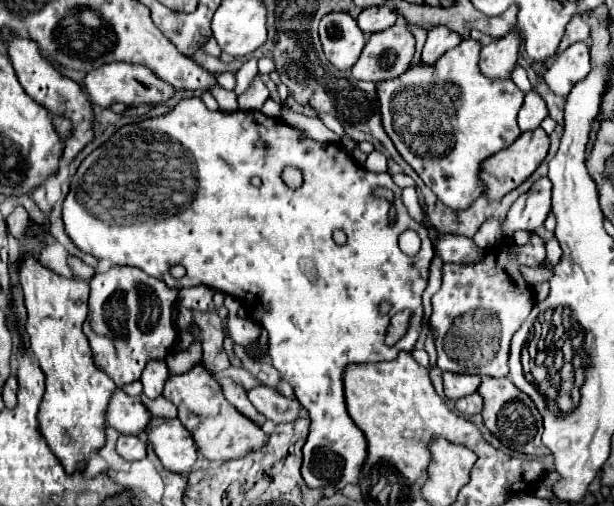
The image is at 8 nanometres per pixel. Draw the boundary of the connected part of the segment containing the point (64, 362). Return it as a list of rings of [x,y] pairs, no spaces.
[[[35,256],[21,258],[19,284],[27,304],[29,348],[39,358],[47,384],[39,412],[41,432],[67,472],[73,472],[85,468],[89,452],[105,444],[105,408],[115,390],[113,380],[97,368],[89,342],[81,332],[87,316],[89,284],[49,270]]]

